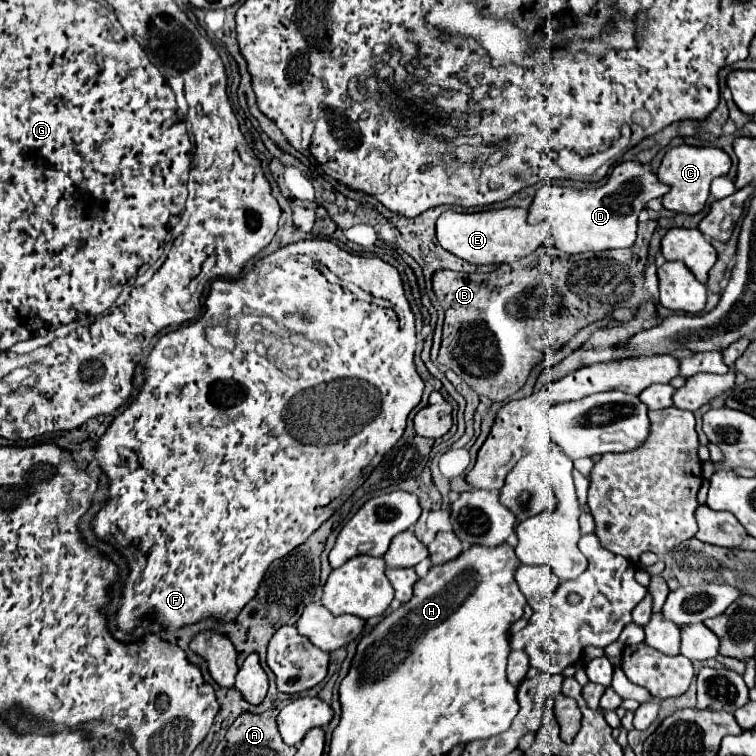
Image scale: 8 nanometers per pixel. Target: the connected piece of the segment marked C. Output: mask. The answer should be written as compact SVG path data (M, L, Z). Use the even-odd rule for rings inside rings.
M677 145L669 149L659 165L657 175L663 183L671 185L671 191L663 197L663 207L677 213L697 213L705 207L709 197L709 185L715 177L729 173L731 159L719 147L697 147L697 145Z

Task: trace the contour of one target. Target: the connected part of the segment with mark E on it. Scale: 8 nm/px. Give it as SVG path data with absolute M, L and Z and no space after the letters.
M503 207L503 209L489 209L479 213L445 211L437 219L437 241L441 243L441 247L475 265L513 263L533 253L549 237L551 237L551 227L547 223L531 225L527 221L527 209L521 207Z

